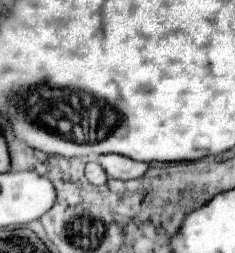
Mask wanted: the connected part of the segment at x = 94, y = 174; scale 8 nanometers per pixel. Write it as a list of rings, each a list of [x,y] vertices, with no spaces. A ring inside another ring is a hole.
[[[89,160],[87,168],[85,168],[85,176],[91,184],[105,184],[107,182],[107,172],[103,170],[103,166],[97,160]]]

